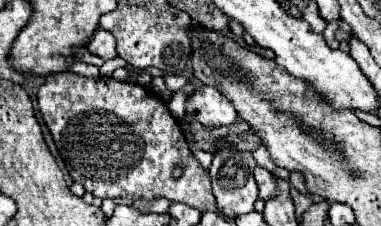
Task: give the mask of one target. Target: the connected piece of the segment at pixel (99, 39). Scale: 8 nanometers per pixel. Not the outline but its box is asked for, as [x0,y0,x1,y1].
[87,29,117,59]

